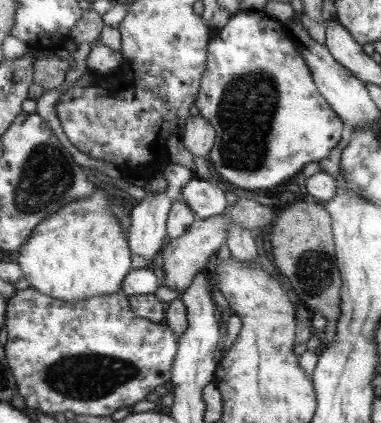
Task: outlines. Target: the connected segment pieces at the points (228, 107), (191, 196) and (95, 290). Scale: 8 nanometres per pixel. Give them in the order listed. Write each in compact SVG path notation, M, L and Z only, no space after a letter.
M238 12L229 18L228 23L223 28L217 29L216 38L212 39L210 44L210 61L206 72L203 74L202 85L197 94L195 105L200 110L202 118L215 128L217 137L212 150L209 152L208 162L217 173L216 177L224 183L229 183L232 187L253 193L268 194L284 182L288 183L293 176L296 177L301 174L303 166L308 162L318 162L324 156L328 156L332 147L340 142L340 137L346 127L343 120L319 93L319 88L316 86L315 80L312 79L311 68L308 67L303 52L300 52L300 48L292 40L284 38L284 28L282 28L282 24L278 24L278 20L270 20L268 14L261 12L249 12L248 14Z
M197 177L182 186L180 196L200 220L220 215L229 206L224 190Z
M96 192L40 223L19 251L19 263L30 286L68 302L124 292L126 279L133 269L133 252L122 219L116 218L114 212L108 194Z

